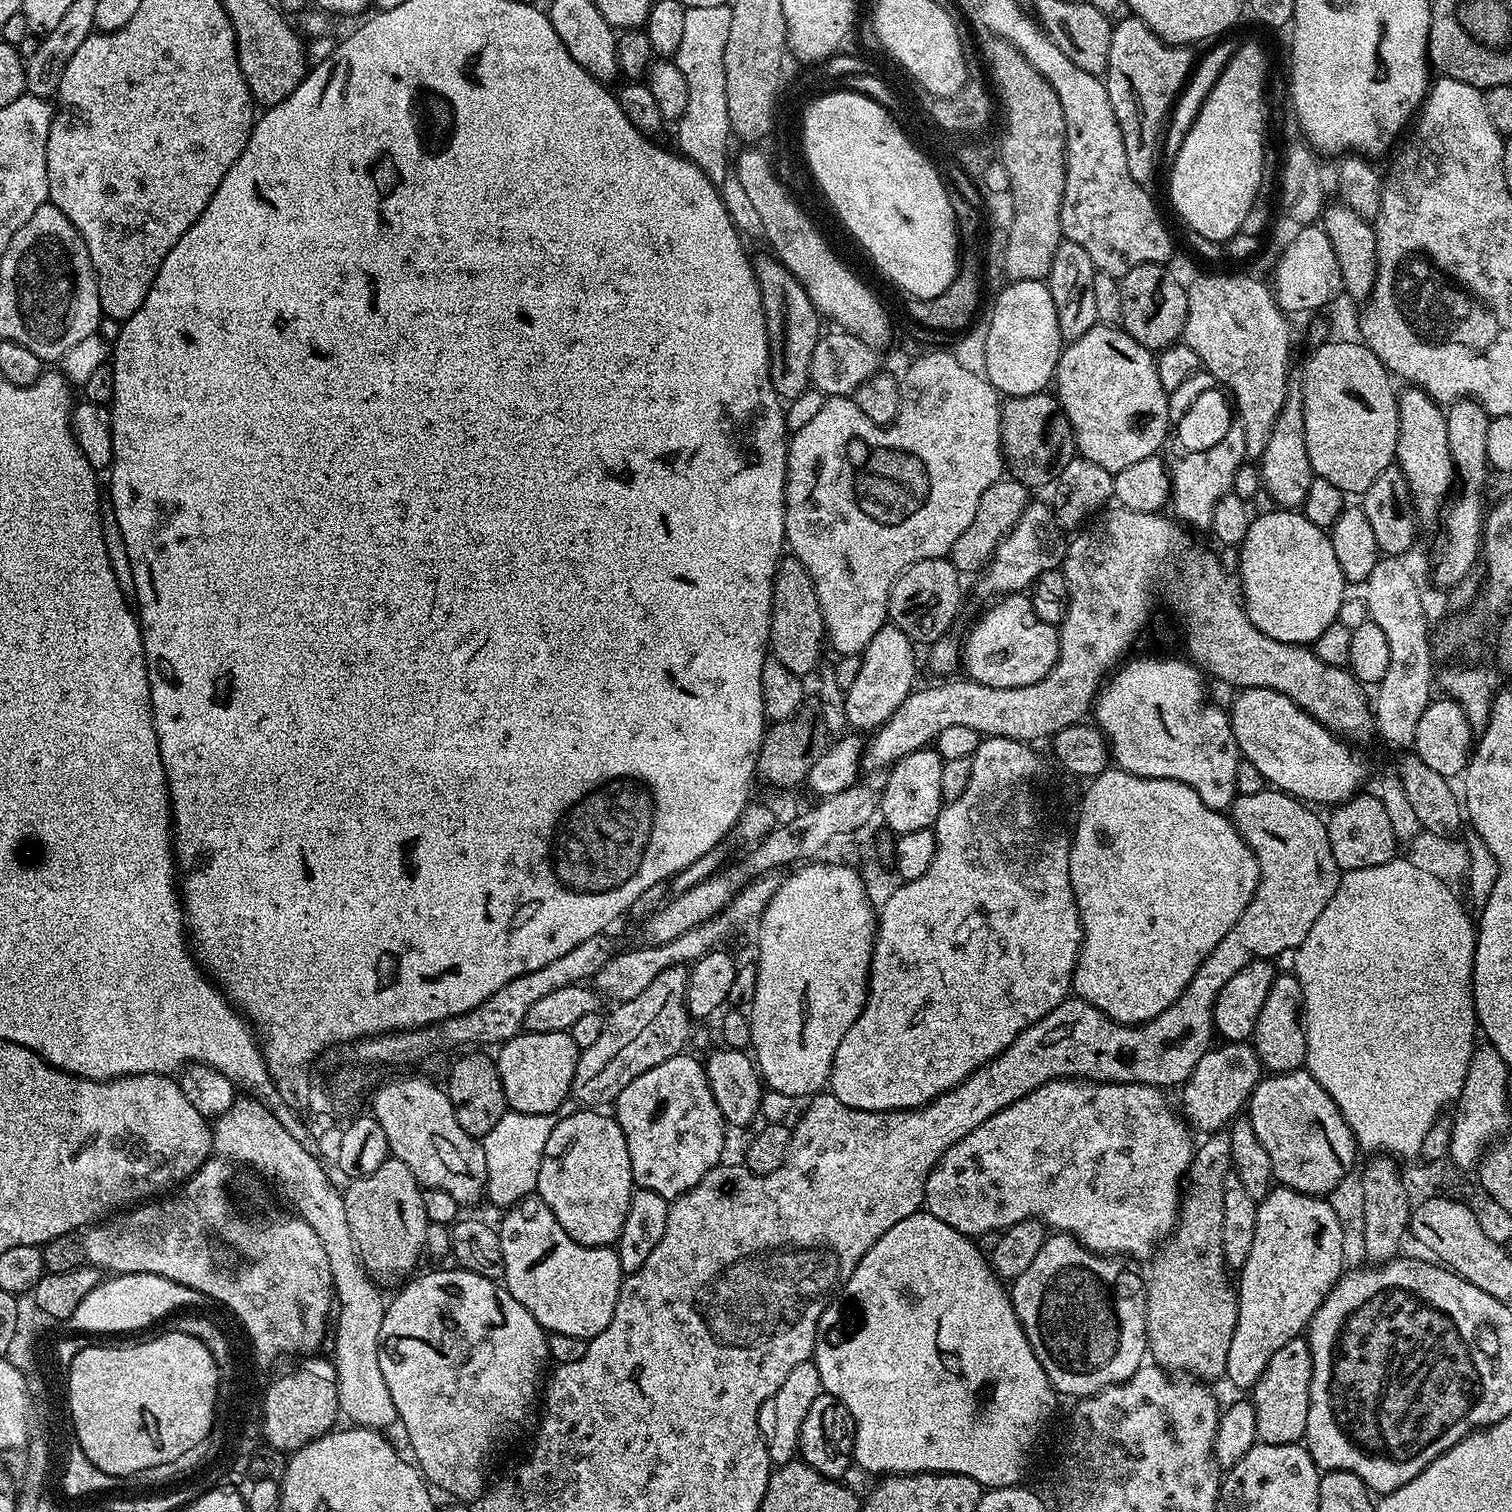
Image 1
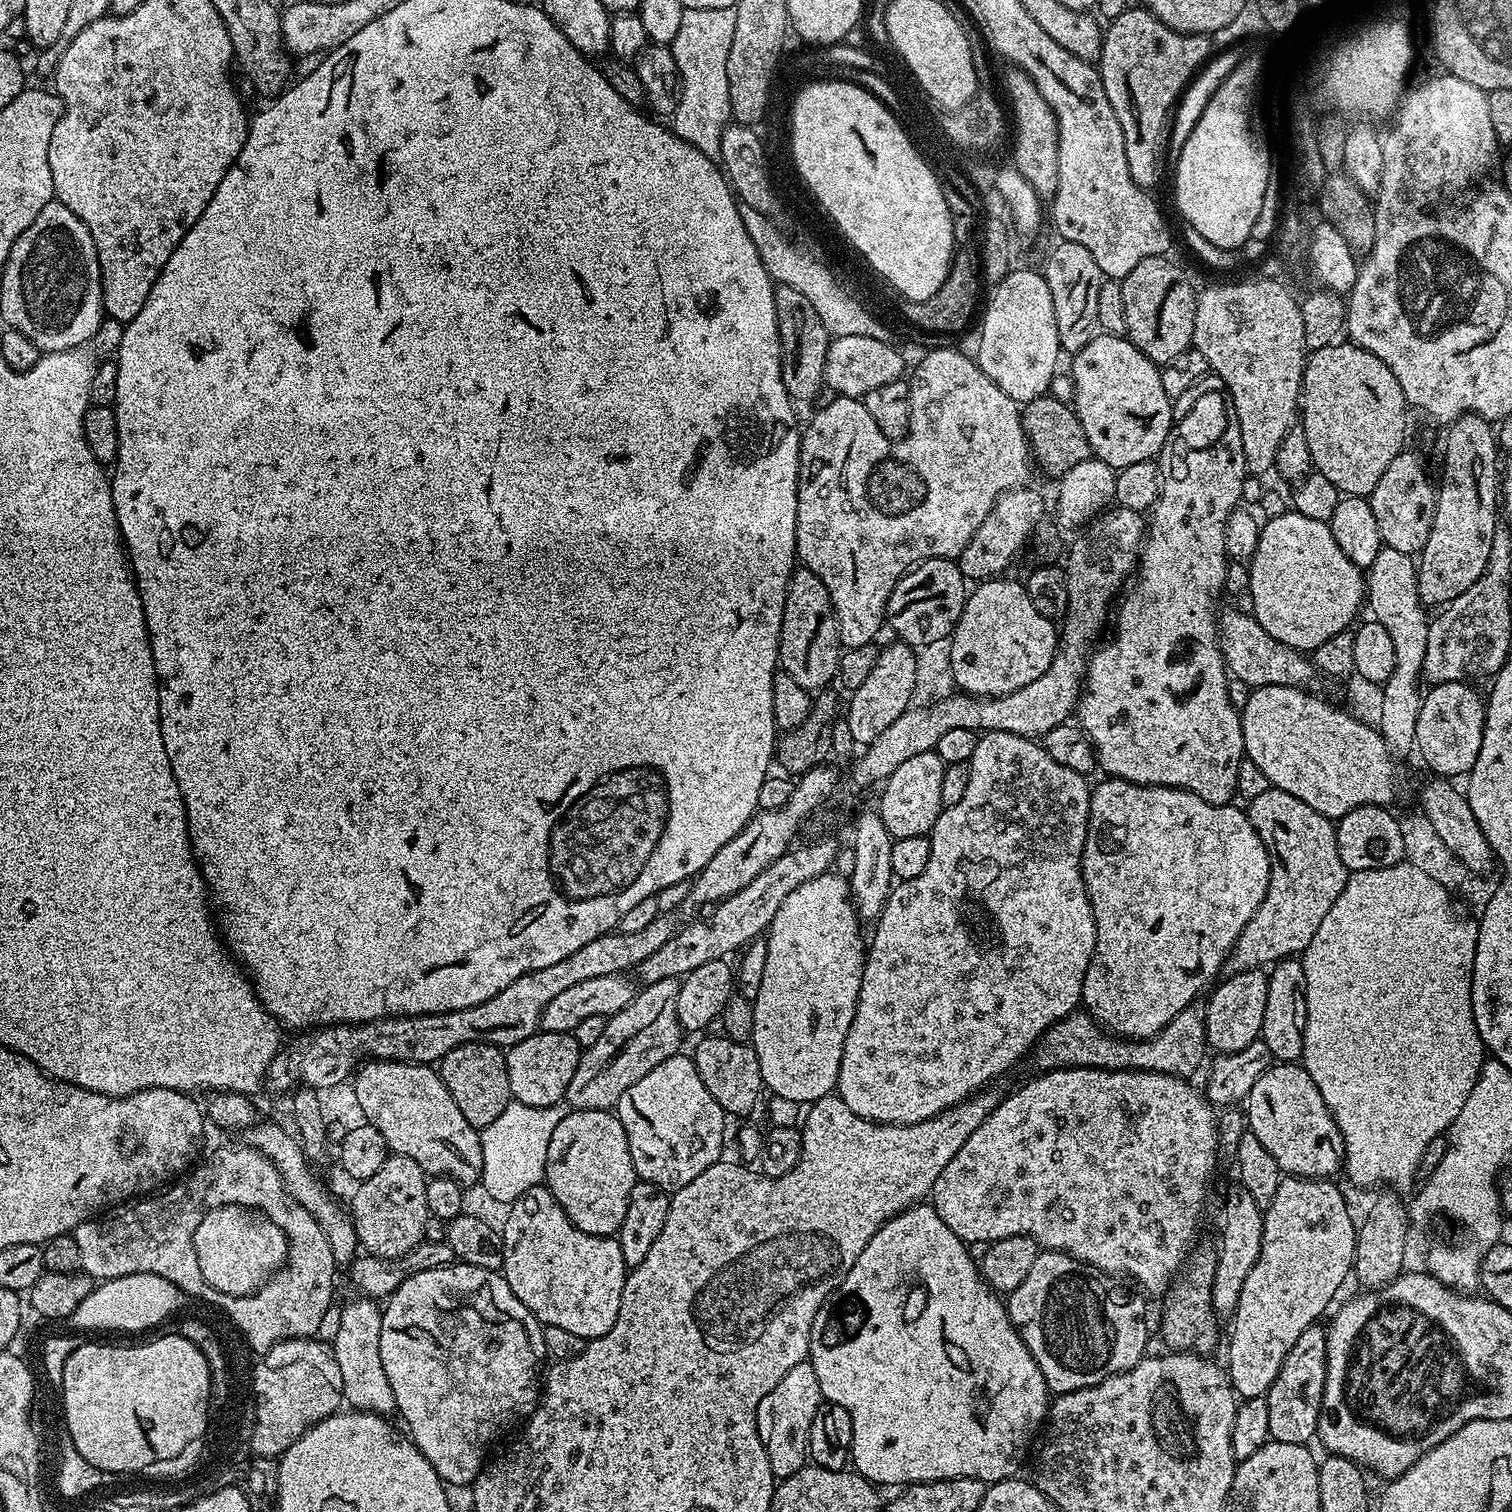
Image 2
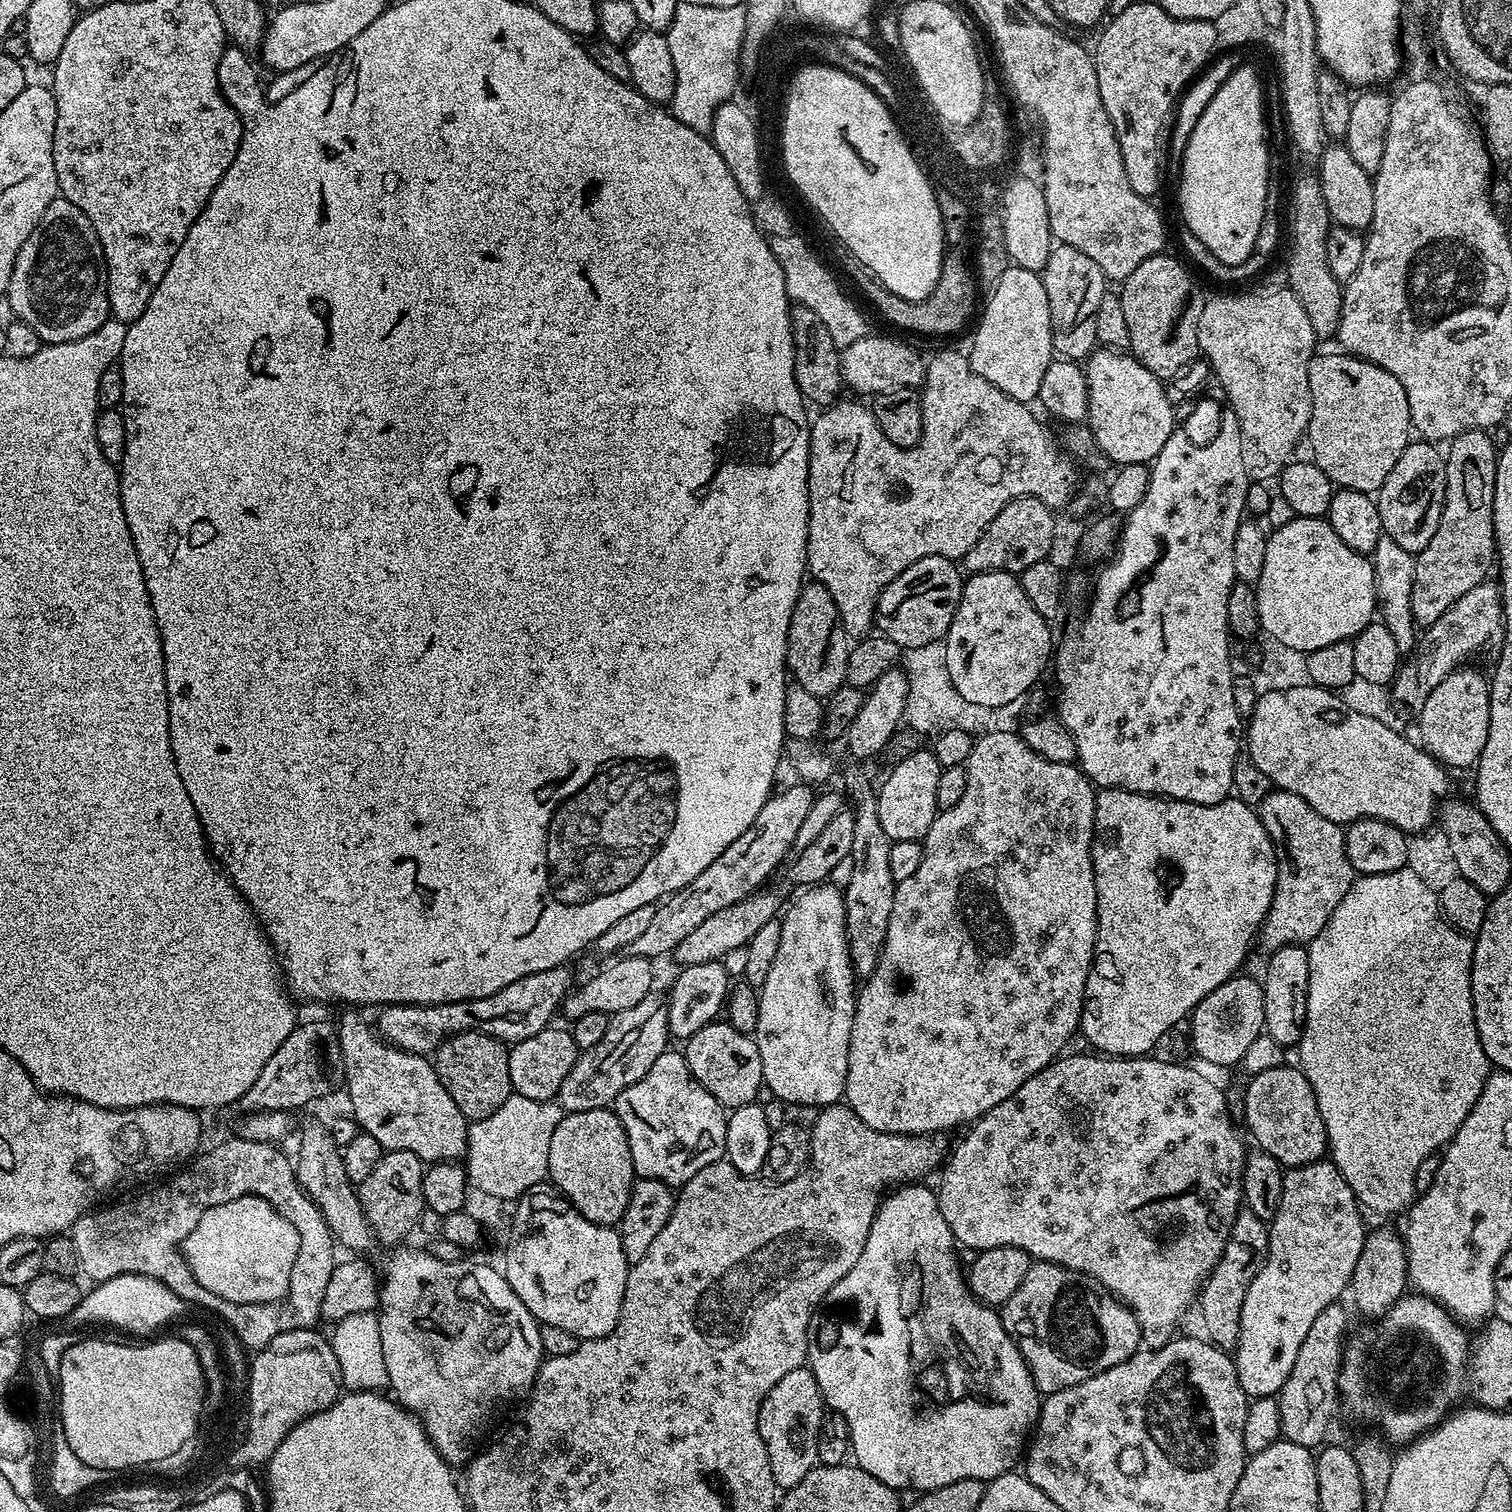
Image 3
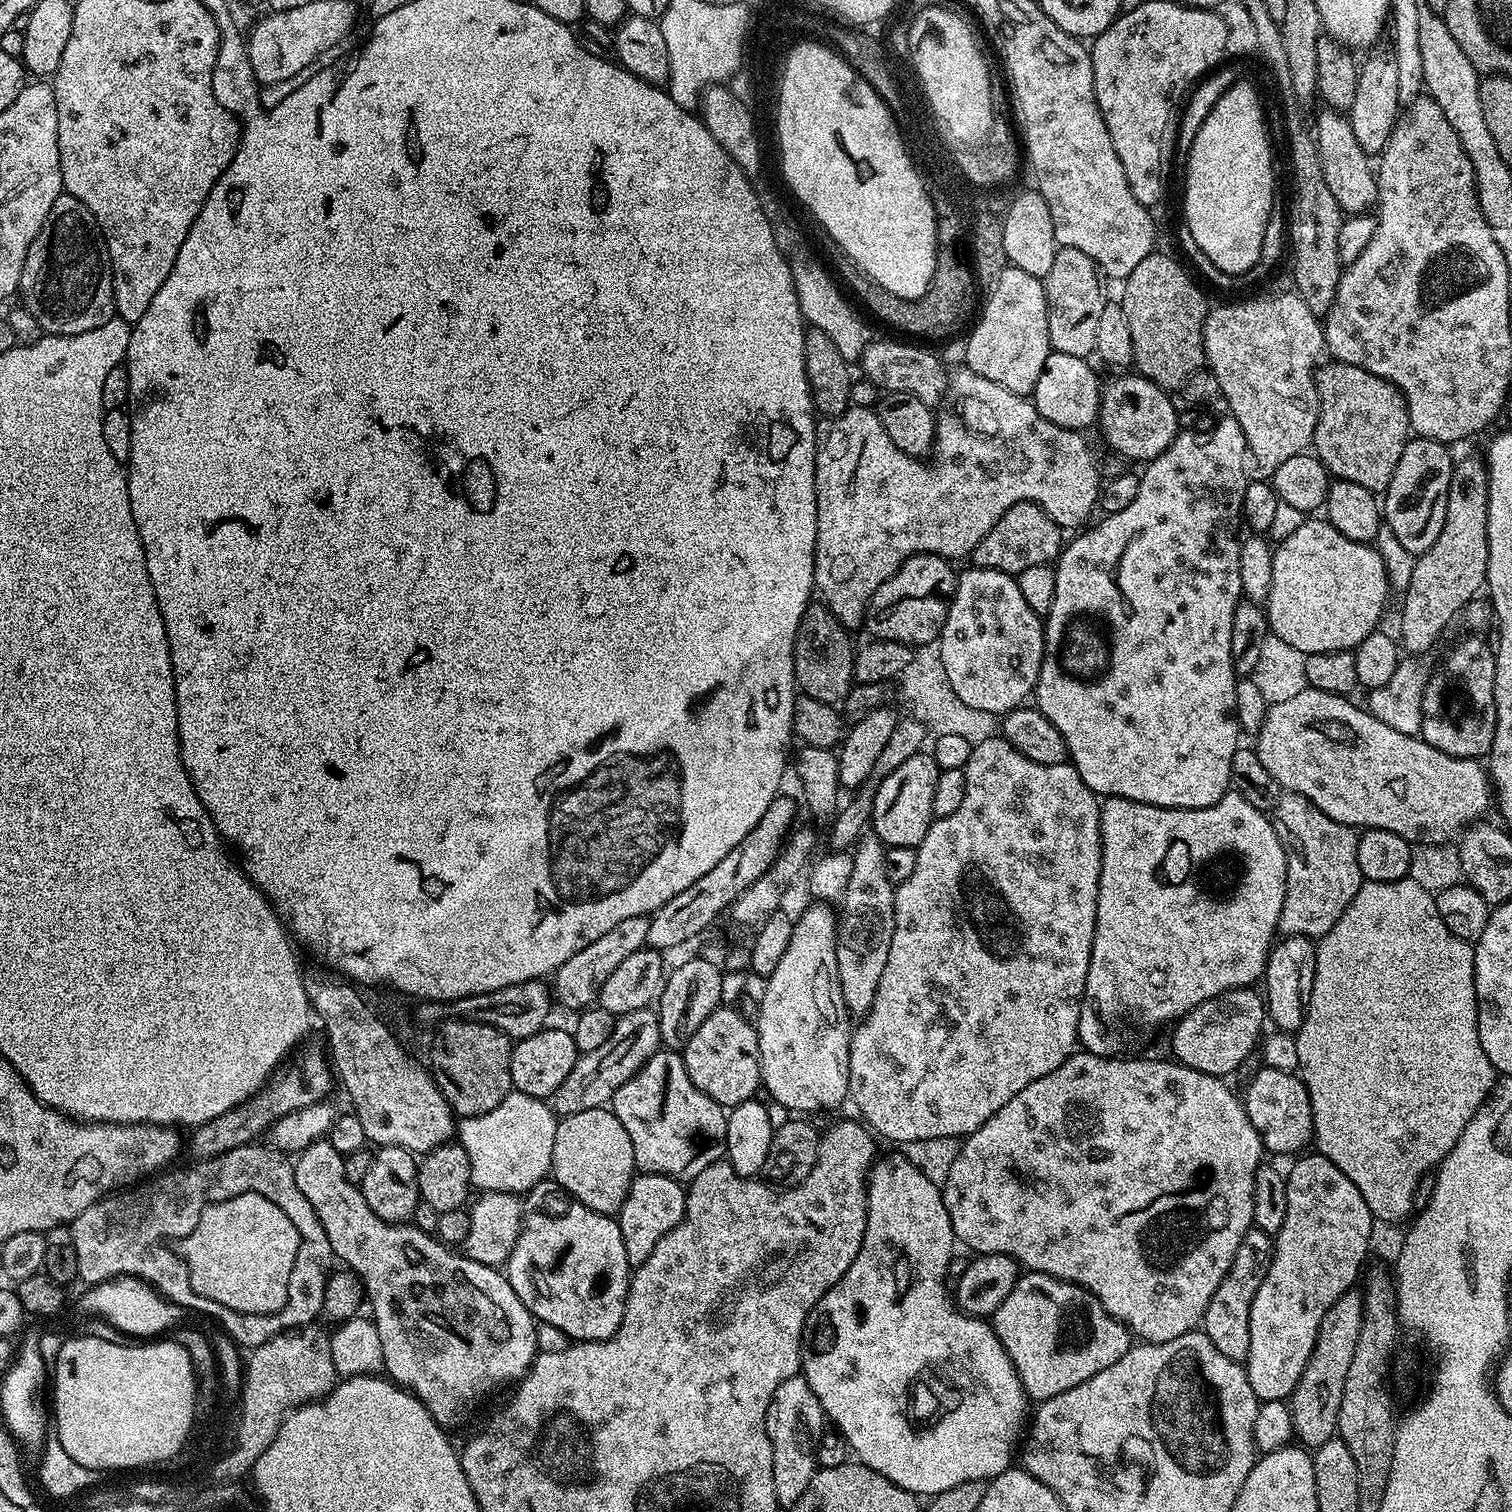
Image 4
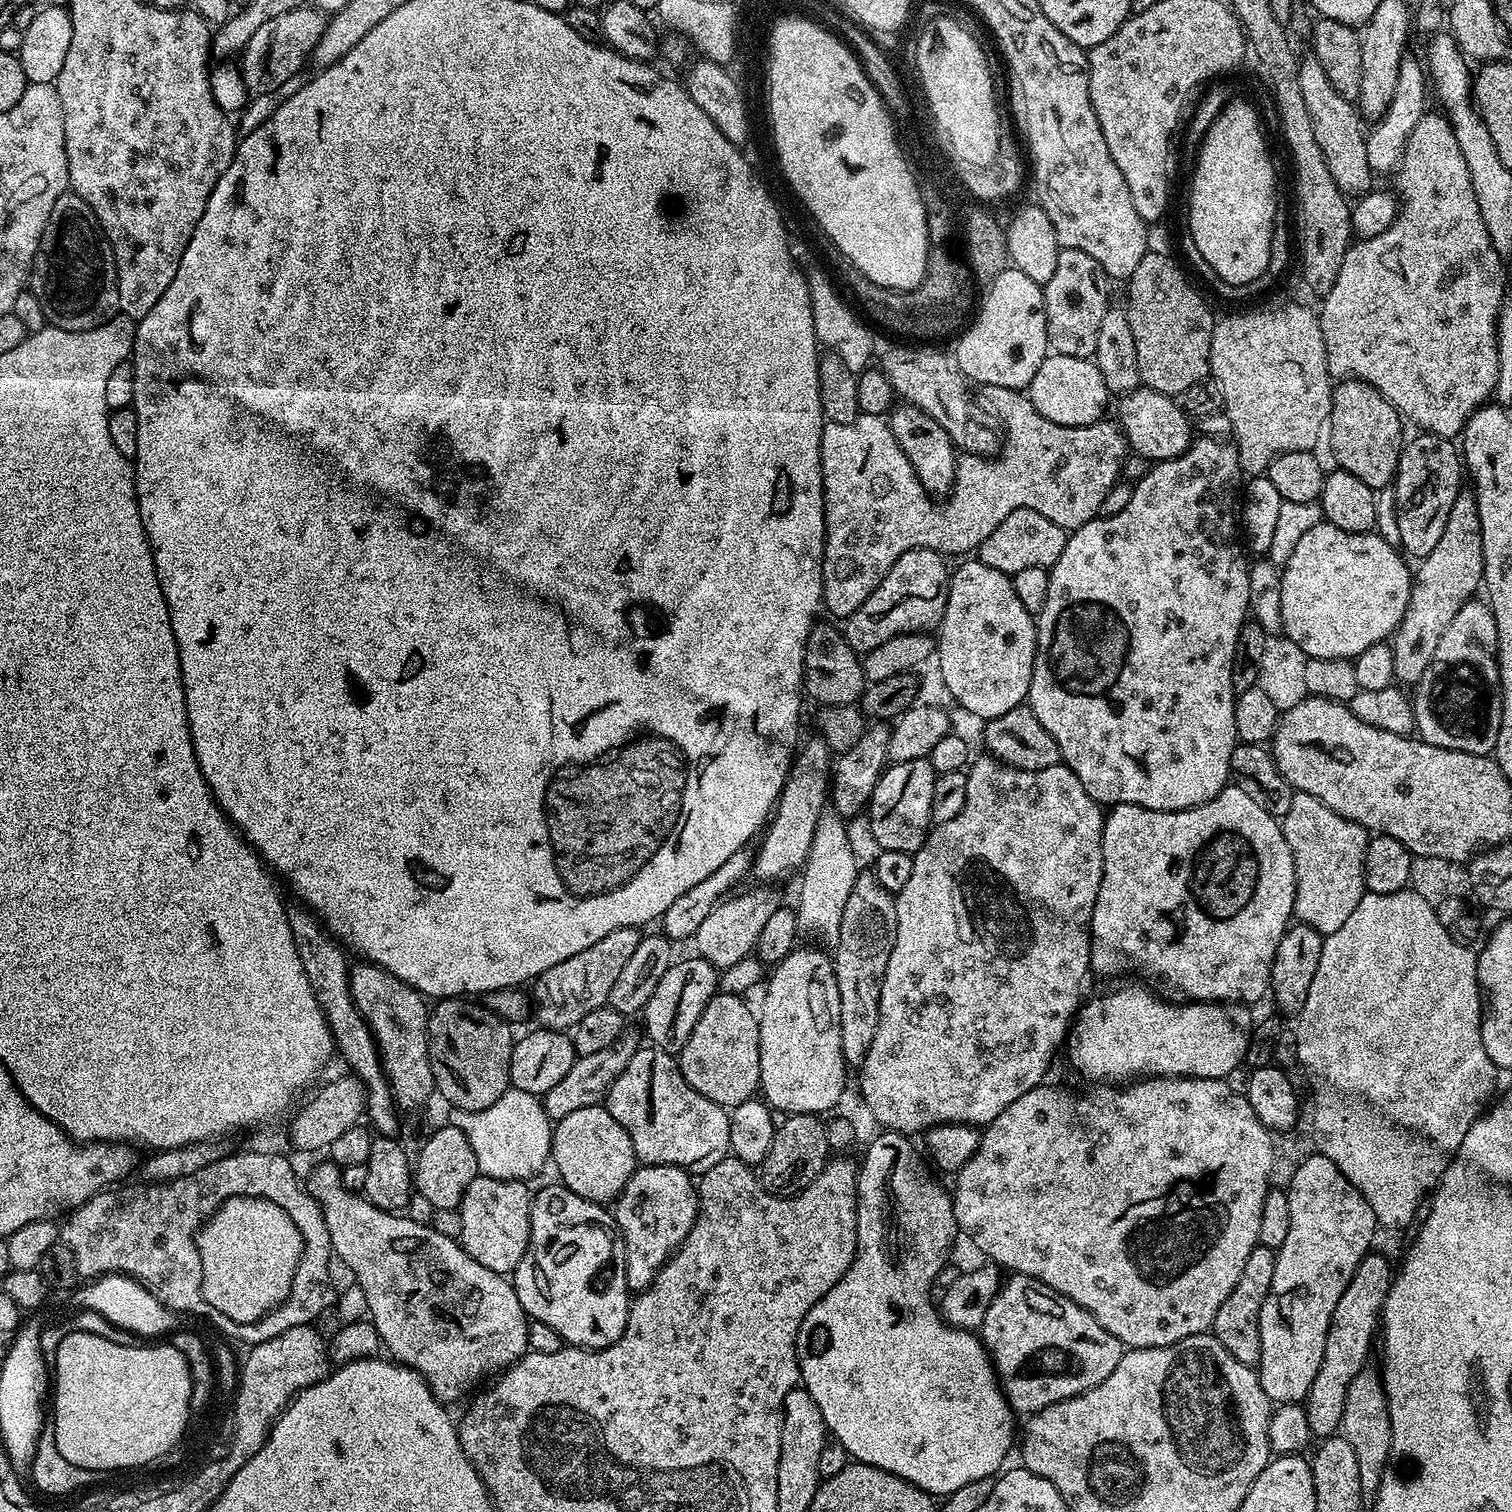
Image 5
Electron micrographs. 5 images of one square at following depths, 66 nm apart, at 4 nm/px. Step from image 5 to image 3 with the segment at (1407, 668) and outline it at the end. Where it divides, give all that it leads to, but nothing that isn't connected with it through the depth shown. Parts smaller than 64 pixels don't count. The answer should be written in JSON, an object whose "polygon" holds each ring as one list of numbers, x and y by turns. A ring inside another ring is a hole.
{"polygon":[[1475,428,1458,434,1447,445,1444,465,1446,466,1446,494,1442,506,1442,518,1438,518,1438,530,1426,546,1426,550,1415,553,1413,589,1410,608,1417,625,1427,626,1438,622,1462,594,1474,590,1483,580,1489,579,1496,560,1496,535,1494,534,1494,482,1496,481,1496,458,1498,444,1491,440,1487,431]]}

